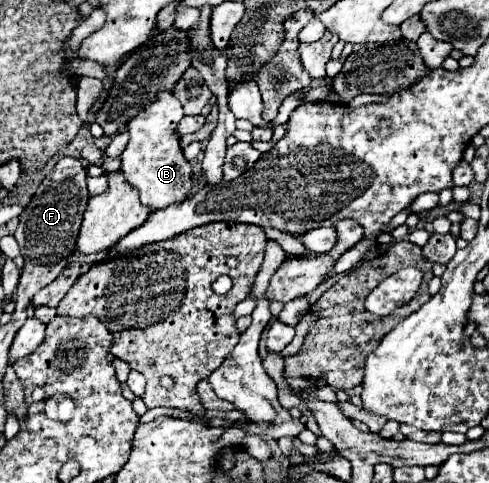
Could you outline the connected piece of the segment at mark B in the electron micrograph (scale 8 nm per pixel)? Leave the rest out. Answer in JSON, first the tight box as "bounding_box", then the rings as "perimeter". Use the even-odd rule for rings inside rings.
{"bounding_box":[120,93,194,211],"perimeter":[[[160,93],[160,97],[148,109],[140,111],[140,115],[136,115],[128,123],[130,141],[120,155],[120,171],[124,173],[126,181],[138,191],[140,203],[152,211],[182,203],[184,199],[188,199],[188,193],[194,185],[192,165],[182,155],[180,137],[176,133],[182,117],[184,113],[180,101],[176,101],[176,97],[172,97],[170,93]]]}

